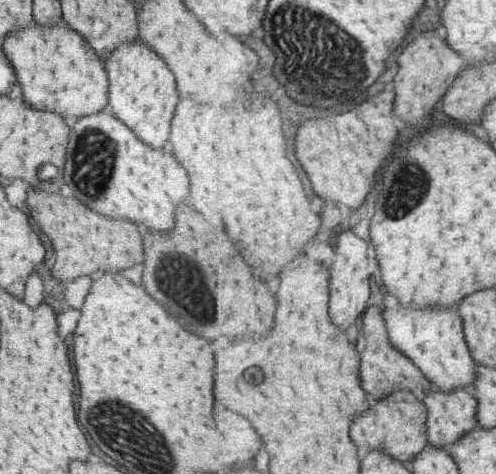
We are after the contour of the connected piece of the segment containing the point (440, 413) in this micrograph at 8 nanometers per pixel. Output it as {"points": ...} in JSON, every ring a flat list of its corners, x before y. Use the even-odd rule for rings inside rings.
{"points":[[433,385,427,395,428,435,435,447,452,447,480,426,480,401,467,388,460,387,447,395,440,387]]}

